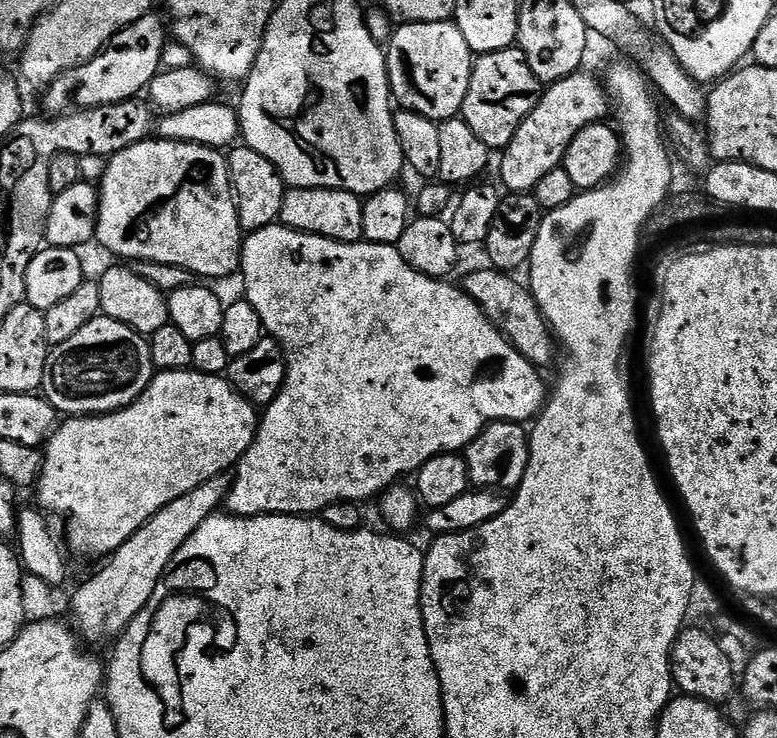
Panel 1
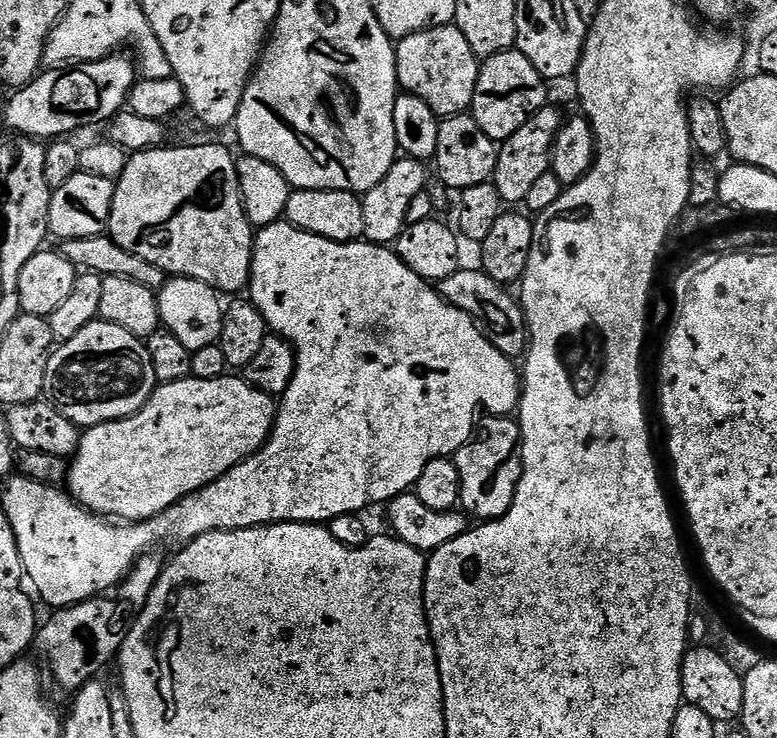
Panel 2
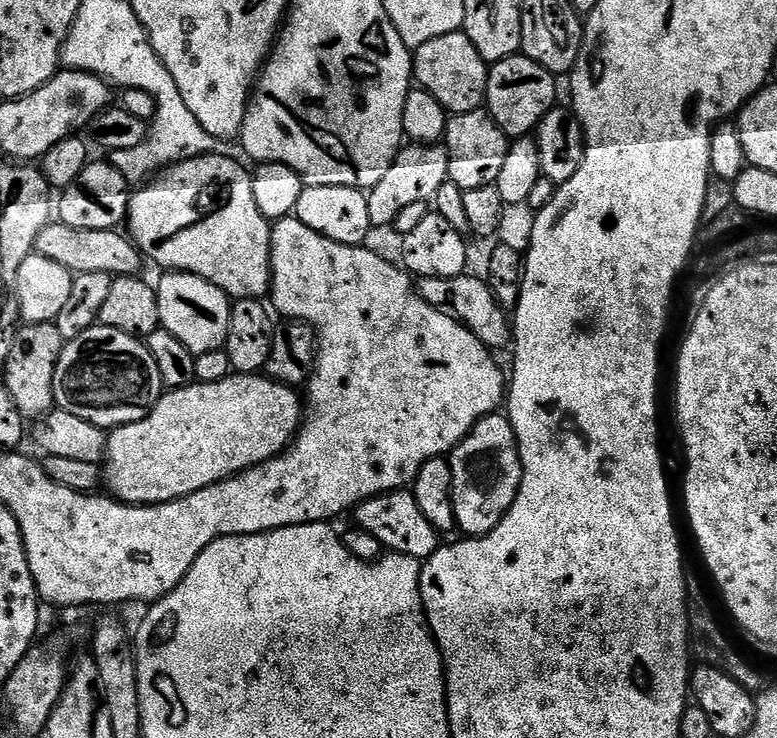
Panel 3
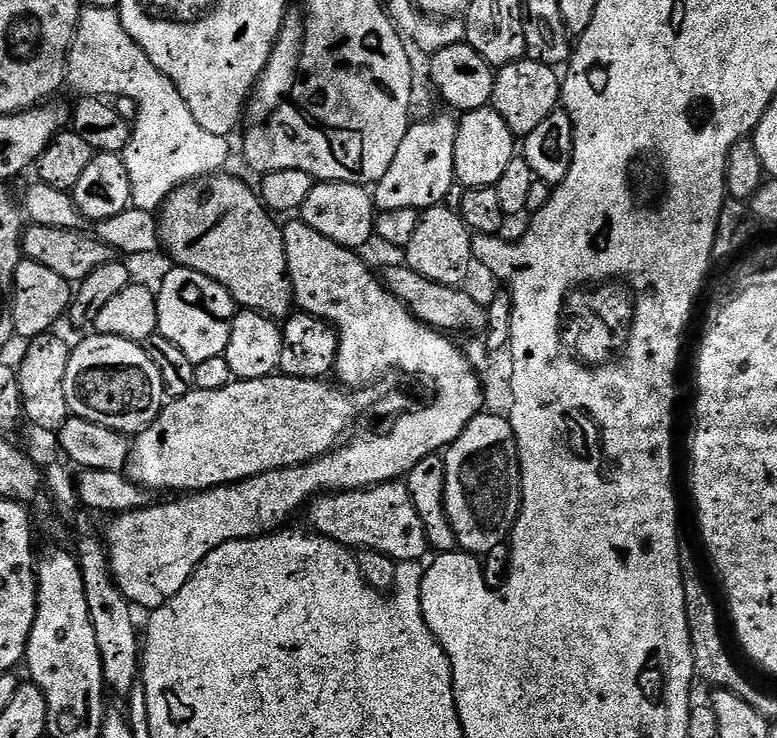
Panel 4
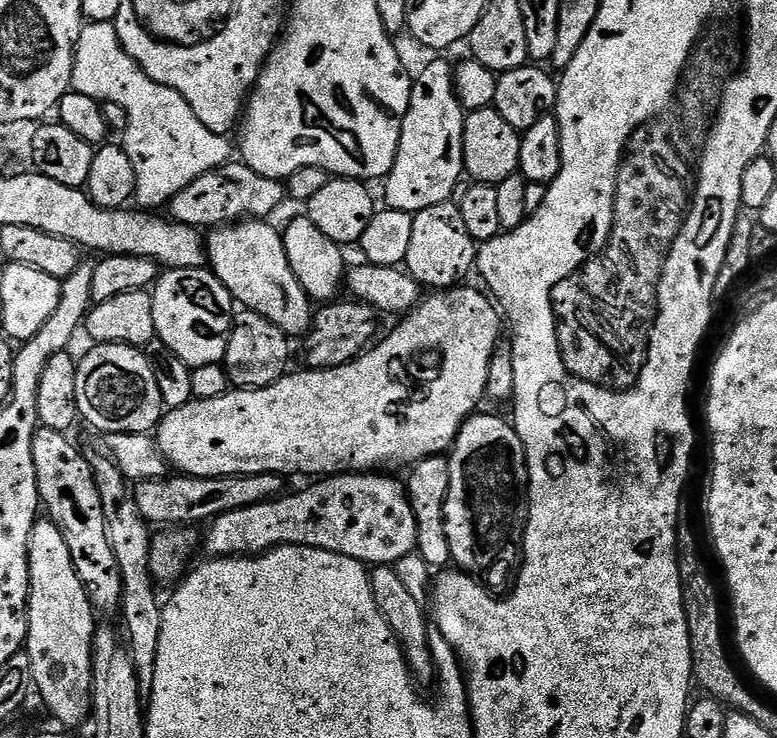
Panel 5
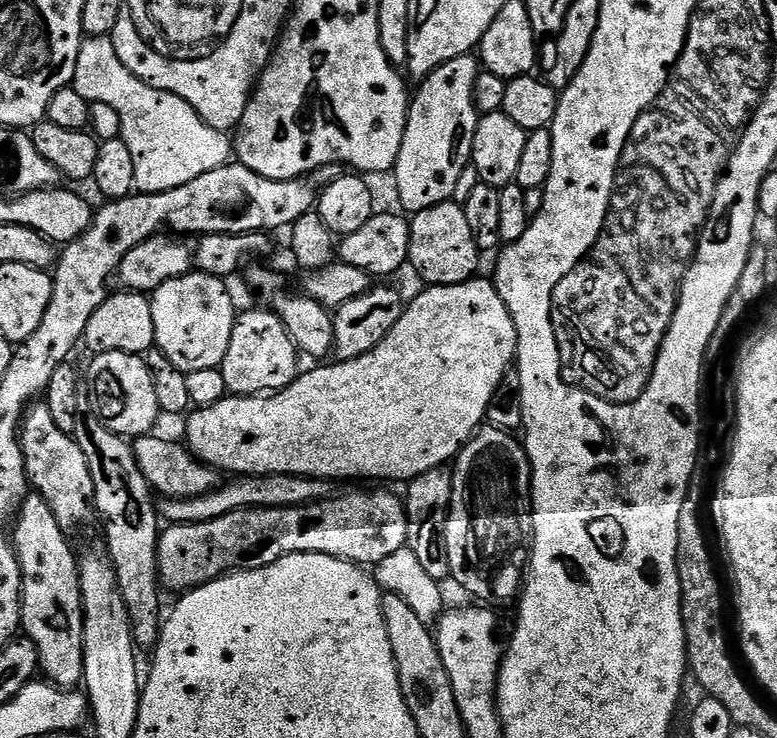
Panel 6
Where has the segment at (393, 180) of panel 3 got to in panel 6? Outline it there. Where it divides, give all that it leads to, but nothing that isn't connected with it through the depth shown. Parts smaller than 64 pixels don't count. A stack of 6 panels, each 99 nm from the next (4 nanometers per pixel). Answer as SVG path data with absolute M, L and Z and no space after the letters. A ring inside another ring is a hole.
M469 54L450 58L450 62L438 66L419 81L417 88L420 89L414 92L408 106L406 134L394 169L396 196L405 213L415 214L430 206L449 203L455 197L452 195L464 171L469 171L478 119L472 91L481 70L479 59Z

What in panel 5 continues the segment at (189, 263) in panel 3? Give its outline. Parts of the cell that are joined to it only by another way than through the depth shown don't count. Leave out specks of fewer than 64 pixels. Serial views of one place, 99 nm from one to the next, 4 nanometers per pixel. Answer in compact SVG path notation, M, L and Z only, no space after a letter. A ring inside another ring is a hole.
M249 218L211 229L206 236L208 264L211 272L220 279L222 286L226 286L233 301L241 309L256 312L262 318L274 322L274 326L278 326L278 330L282 330L289 338L303 338L312 329L314 304L306 290L302 290L298 278L294 278L294 270L290 270L290 258L286 258L286 246L281 229L268 223L272 222L264 218Z

